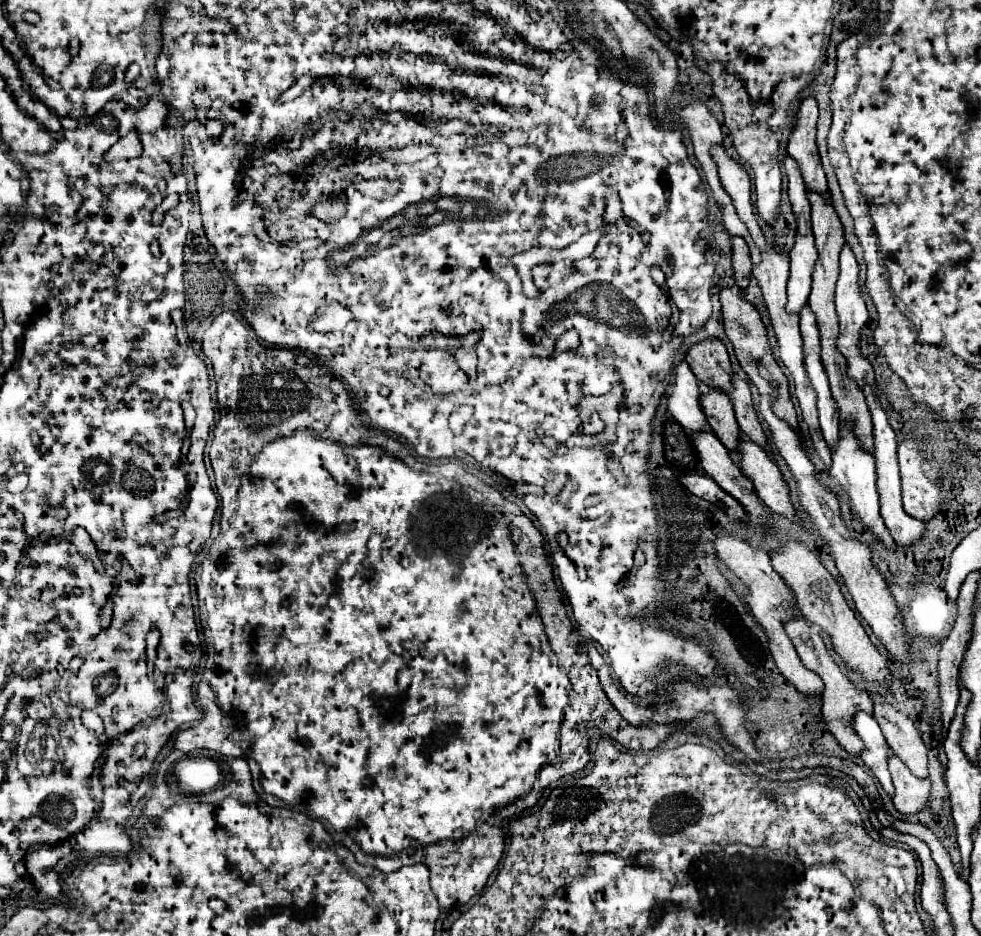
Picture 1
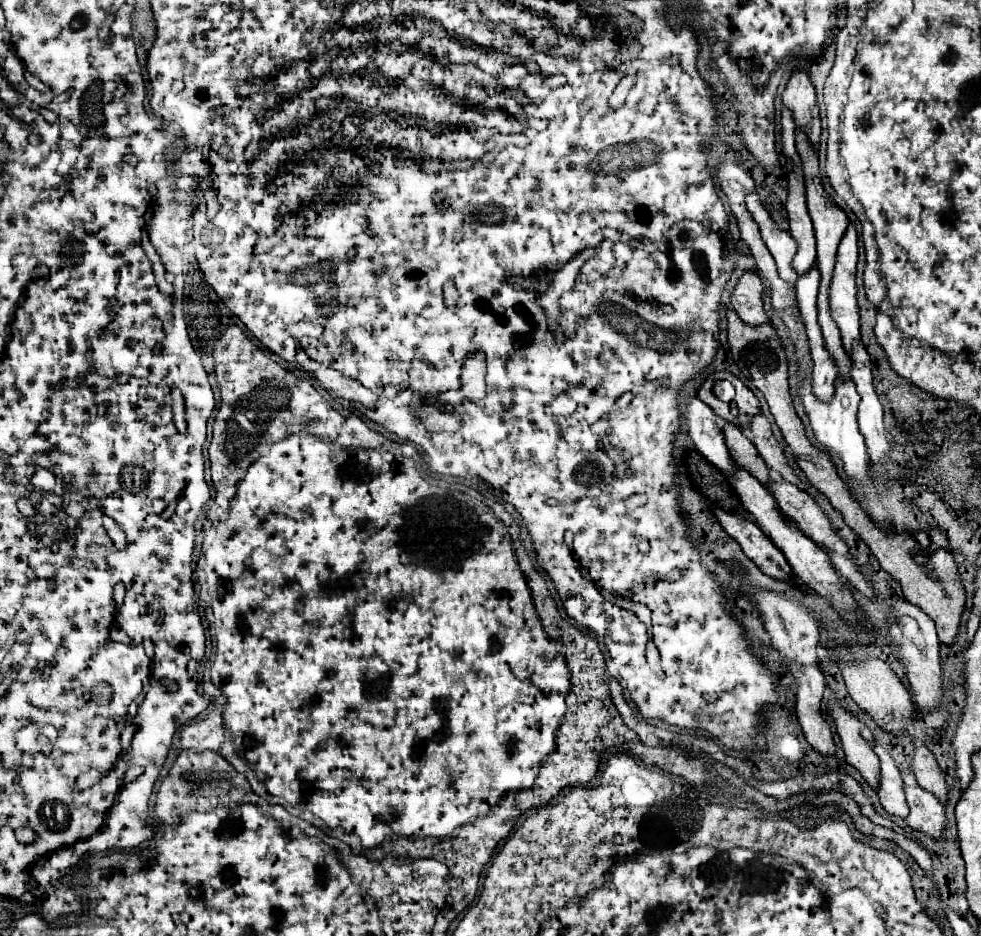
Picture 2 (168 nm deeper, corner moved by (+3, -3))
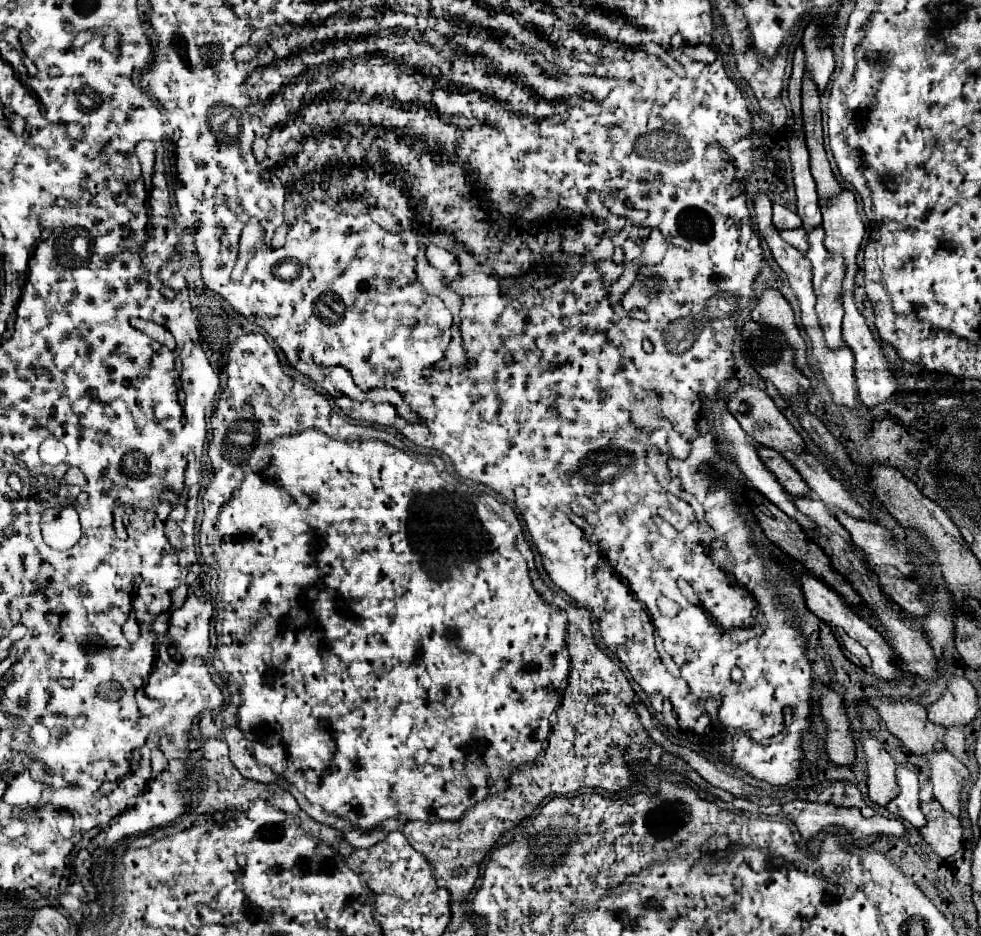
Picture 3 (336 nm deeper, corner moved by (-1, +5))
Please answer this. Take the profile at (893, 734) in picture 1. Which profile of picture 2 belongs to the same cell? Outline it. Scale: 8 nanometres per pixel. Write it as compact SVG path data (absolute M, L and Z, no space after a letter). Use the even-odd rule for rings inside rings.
M915 748L911 758L911 770L921 788L933 792L941 802L947 800L947 782L939 770L933 754L927 748Z

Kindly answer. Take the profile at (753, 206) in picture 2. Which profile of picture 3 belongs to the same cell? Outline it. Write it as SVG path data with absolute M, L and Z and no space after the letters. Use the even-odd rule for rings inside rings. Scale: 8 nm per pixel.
M773 204L773 224L777 230L787 230L787 228L799 228L801 218L797 212L791 212L779 204Z

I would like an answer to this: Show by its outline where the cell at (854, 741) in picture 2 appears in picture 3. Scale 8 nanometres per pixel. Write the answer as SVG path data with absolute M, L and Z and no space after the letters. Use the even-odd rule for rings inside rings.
M865 734L863 736L863 750L867 754L869 762L869 798L873 804L885 806L889 800L893 800L899 794L899 786L895 780L895 768L897 764L889 756L889 752L881 746L879 740Z

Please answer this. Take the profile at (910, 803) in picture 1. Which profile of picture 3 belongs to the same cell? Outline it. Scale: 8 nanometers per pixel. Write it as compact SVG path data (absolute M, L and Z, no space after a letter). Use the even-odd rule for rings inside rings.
M933 800L929 804L921 804L921 810L927 818L927 826L921 828L923 840L939 858L953 856L963 844L963 828L961 822L943 810L943 806Z

